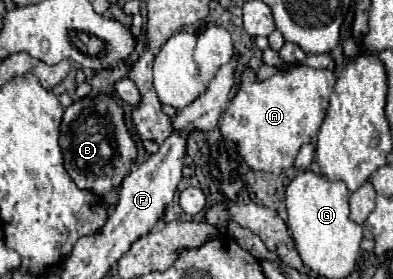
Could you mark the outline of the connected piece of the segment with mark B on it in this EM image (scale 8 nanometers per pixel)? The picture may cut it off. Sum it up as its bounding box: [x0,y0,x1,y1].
[60,94,138,198]

